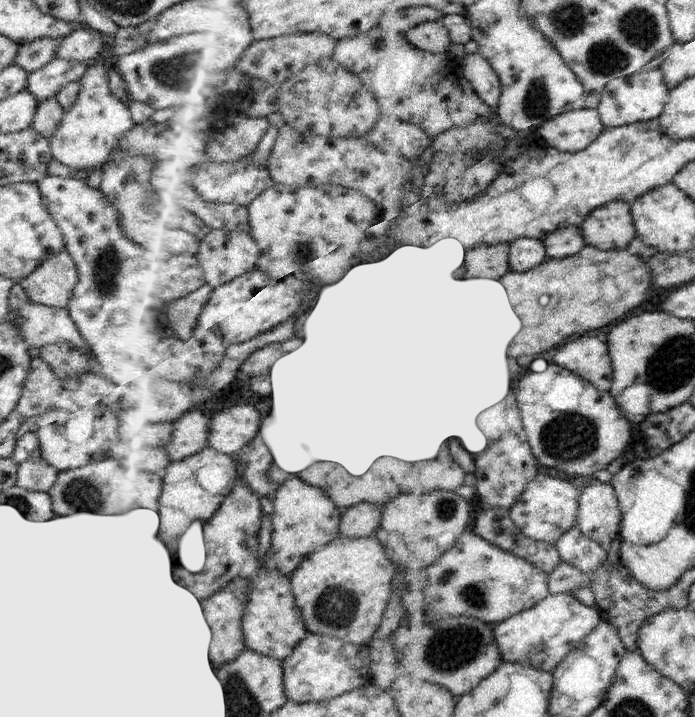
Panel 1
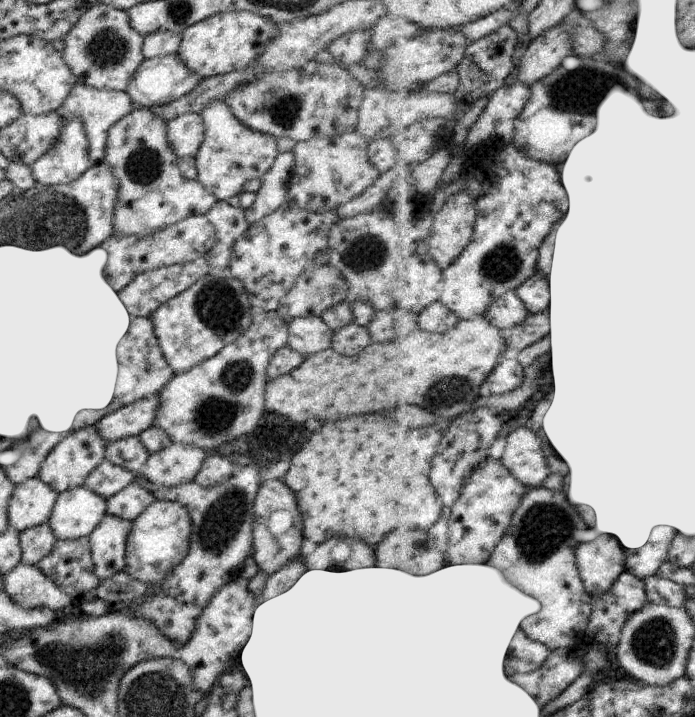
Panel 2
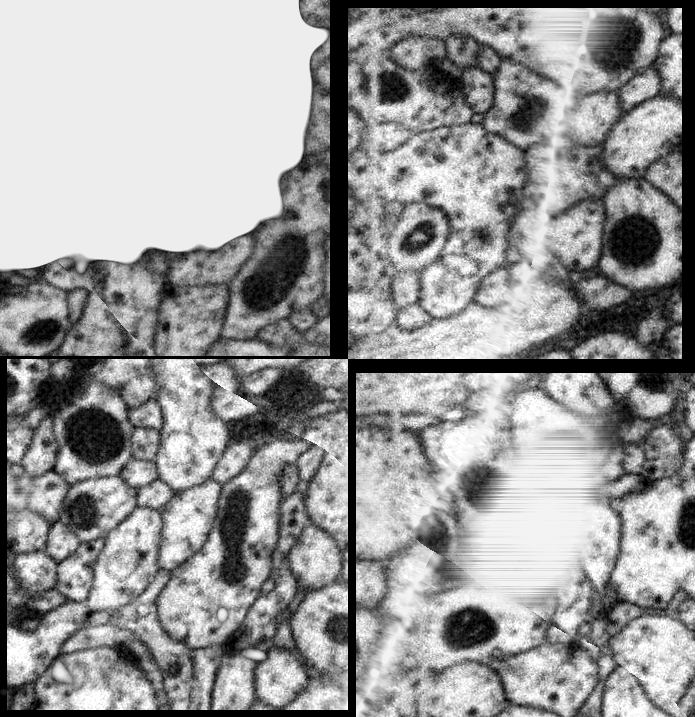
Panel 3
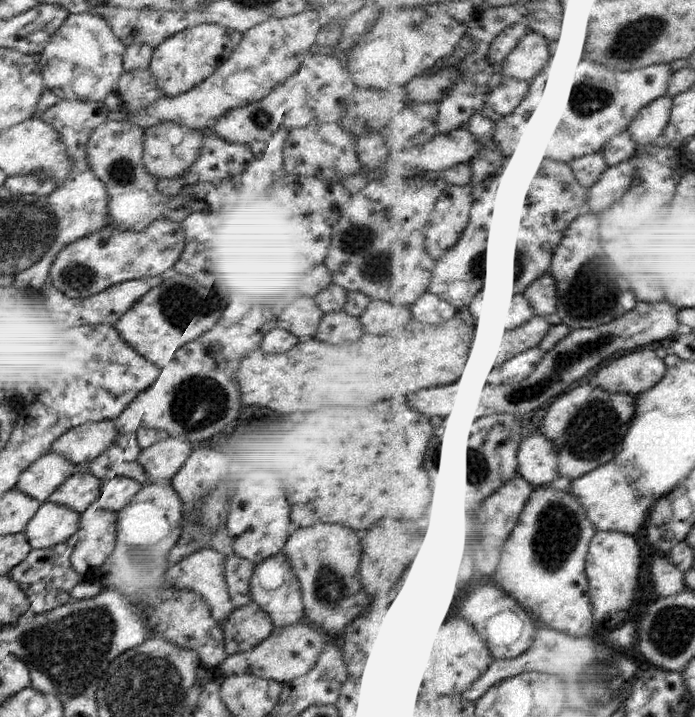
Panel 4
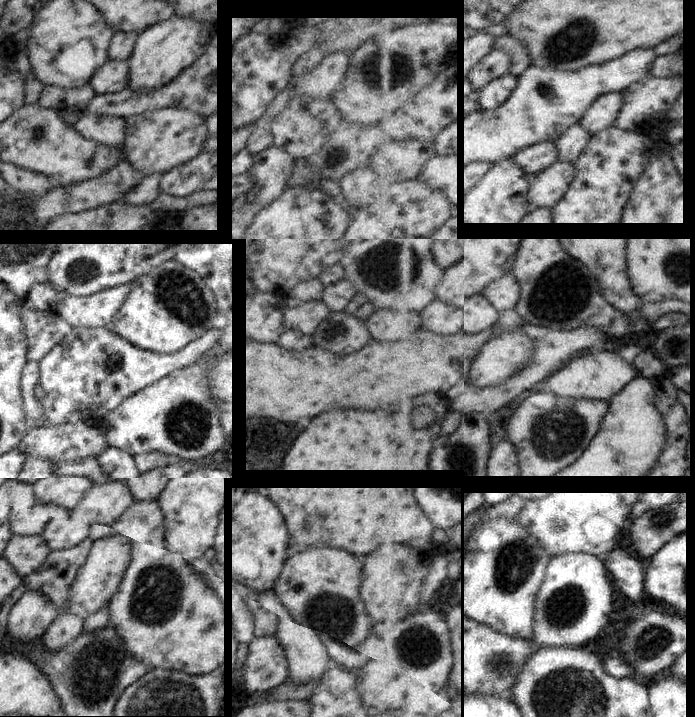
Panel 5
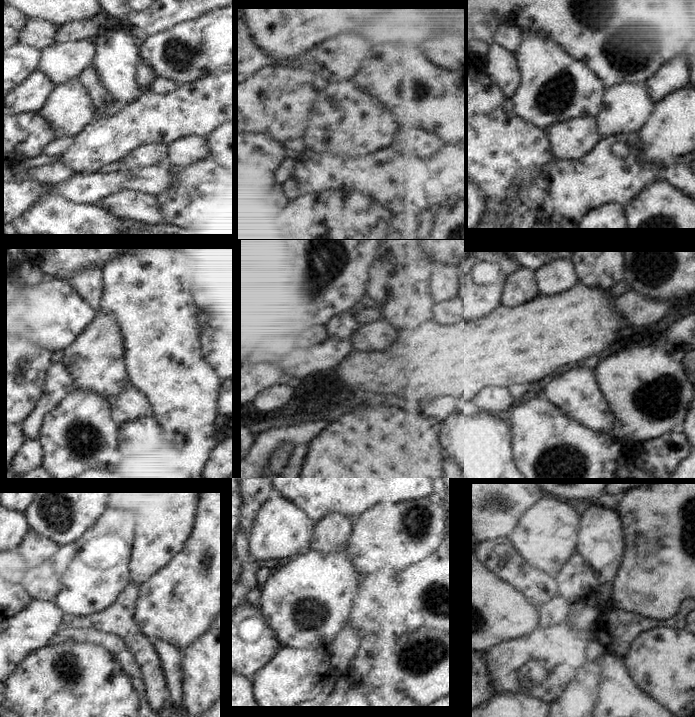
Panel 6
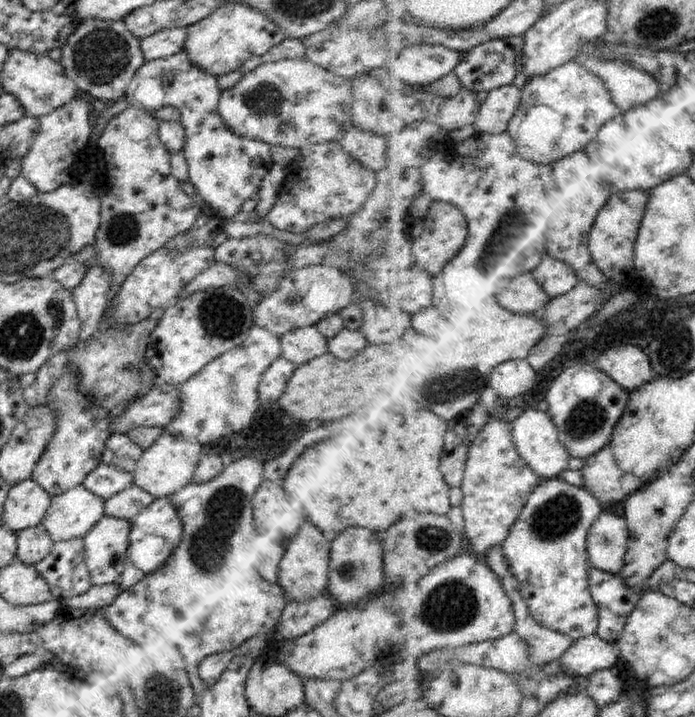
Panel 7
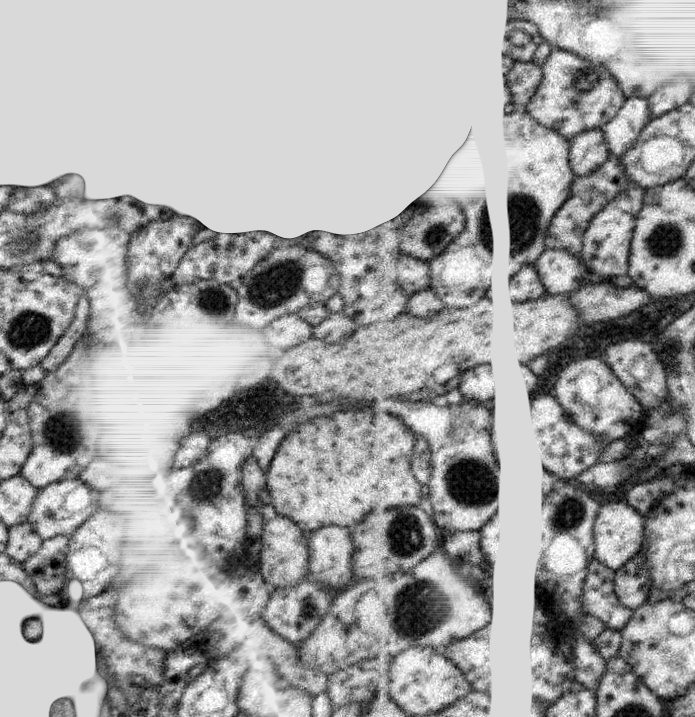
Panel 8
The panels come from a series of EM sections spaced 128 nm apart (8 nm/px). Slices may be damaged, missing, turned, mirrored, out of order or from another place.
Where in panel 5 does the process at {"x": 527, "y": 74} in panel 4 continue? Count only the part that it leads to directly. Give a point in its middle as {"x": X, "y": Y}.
{"x": 496, "y": 64}

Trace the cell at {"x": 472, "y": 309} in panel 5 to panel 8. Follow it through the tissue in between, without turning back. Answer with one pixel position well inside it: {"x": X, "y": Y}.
{"x": 528, "y": 286}

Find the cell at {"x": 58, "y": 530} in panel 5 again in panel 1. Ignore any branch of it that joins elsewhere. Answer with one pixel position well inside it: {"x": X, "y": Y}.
{"x": 86, "y": 495}

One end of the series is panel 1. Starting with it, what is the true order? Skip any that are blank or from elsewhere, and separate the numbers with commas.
1, 6, 3, 8, 7, 2, 4, 5

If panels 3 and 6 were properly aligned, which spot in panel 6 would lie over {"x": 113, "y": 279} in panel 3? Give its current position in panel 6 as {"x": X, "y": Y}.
{"x": 152, "y": 293}

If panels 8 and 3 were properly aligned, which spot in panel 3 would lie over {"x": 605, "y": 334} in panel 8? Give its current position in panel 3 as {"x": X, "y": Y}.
{"x": 573, "y": 332}

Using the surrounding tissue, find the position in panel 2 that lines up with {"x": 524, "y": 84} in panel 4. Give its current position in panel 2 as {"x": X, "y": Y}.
{"x": 531, "y": 98}

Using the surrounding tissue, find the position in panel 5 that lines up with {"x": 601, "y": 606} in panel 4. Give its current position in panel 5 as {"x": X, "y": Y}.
{"x": 568, "y": 623}

